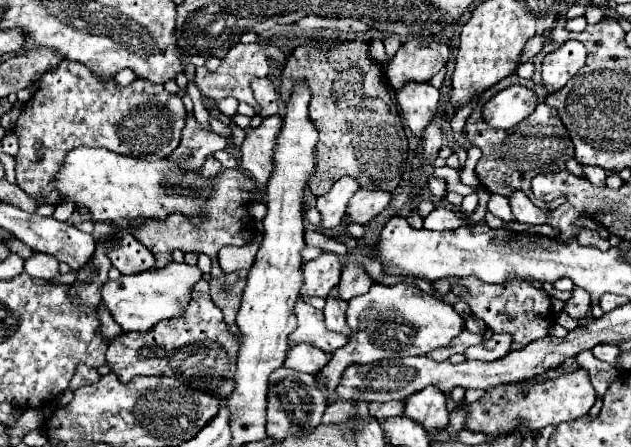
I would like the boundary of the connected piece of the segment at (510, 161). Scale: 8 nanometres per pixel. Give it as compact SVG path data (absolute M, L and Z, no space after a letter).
M516 74L504 78L502 82L494 84L494 88L488 88L486 92L480 94L480 100L478 100L478 106L474 108L472 116L468 118L466 122L466 138L478 146L482 150L482 158L478 160L476 164L476 176L478 180L490 190L490 192L496 192L496 194L502 194L506 196L512 188L518 188L518 190L524 190L524 194L536 204L538 200L534 198L532 194L532 188L530 188L530 182L536 174L544 174L544 172L558 172L558 170L564 170L564 164L568 158L574 156L574 146L570 142L570 136L568 136L568 130L566 126L562 124L562 120L558 118L556 110L552 110L550 106L546 106L546 102L540 98L538 100L538 106L536 110L520 122L520 126L512 128L512 130L496 130L496 128L490 128L484 118L480 116L482 114L482 108L484 104L494 98L500 90L506 90L508 86L512 84L522 84L522 86L530 86L534 84L532 80L524 80Z

